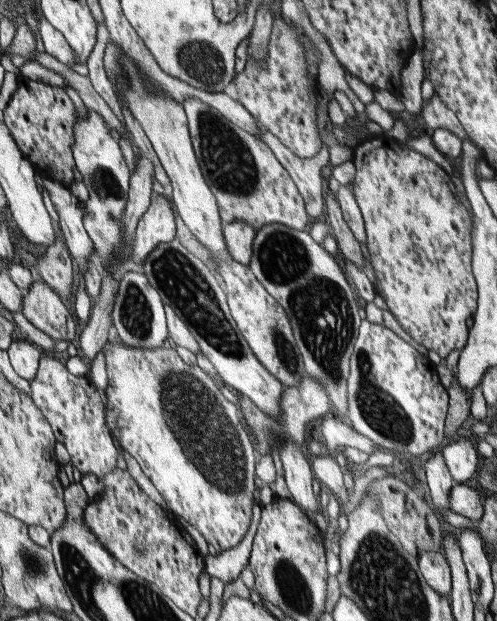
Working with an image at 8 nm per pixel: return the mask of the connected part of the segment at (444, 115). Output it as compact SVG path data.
M432 96L428 102L422 102L420 118L428 128L432 128L432 130L444 128L450 134L458 136L464 146L472 146L470 138L466 136L466 130L462 128L460 120L456 118L456 114L452 110L448 110L448 106L444 106L444 102L440 102L438 96Z

